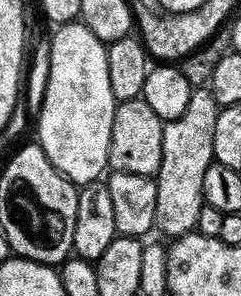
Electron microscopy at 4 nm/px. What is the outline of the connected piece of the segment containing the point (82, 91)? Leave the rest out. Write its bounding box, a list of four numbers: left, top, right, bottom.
[36,21,116,185]

